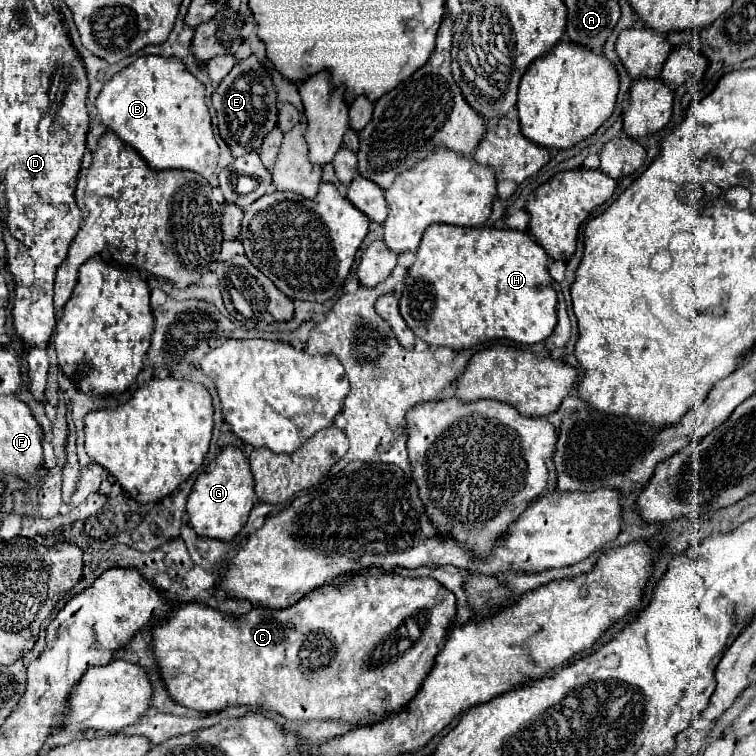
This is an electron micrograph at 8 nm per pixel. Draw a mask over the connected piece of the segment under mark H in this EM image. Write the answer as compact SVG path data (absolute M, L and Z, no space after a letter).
M432 224L425 230L420 248L416 250L416 262L406 274L400 314L410 330L430 346L464 350L496 338L508 338L520 344L542 342L556 326L556 290L548 262L546 250L528 232L492 226L464 228Z

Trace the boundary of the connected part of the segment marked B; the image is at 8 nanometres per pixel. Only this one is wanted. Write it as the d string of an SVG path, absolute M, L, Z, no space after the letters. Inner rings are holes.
M140 56L136 62L126 66L122 72L108 80L96 100L98 116L108 130L116 132L124 144L132 146L154 170L182 168L210 178L218 168L220 148L214 138L210 110L206 106L206 88L204 84L190 74L186 64L180 58L164 56Z

